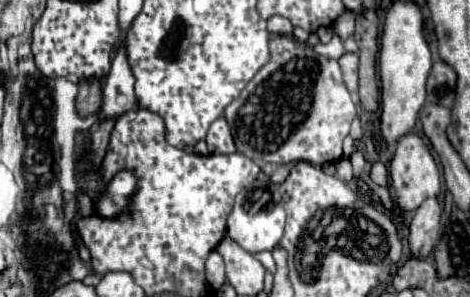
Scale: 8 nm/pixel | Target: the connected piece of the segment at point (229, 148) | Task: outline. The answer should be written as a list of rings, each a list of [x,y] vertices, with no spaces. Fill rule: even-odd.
[[[224,117],[216,119],[206,135],[206,143],[208,143],[208,151],[214,155],[228,155],[228,153],[236,153],[236,145],[230,133],[230,127],[226,123]]]

